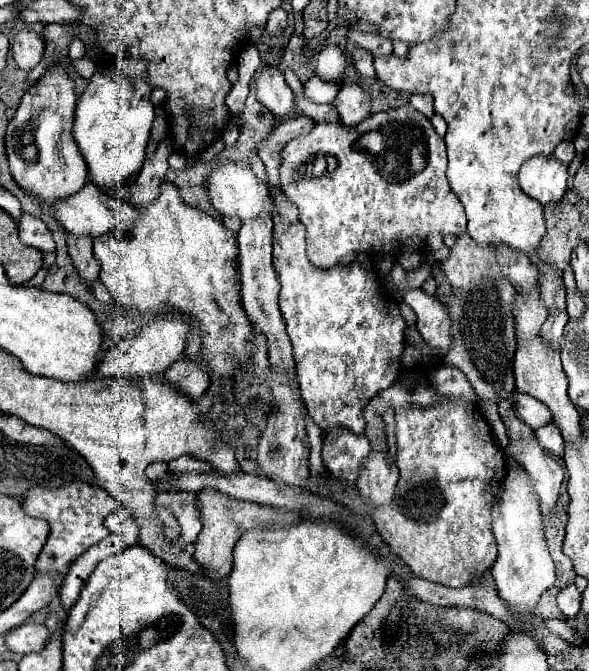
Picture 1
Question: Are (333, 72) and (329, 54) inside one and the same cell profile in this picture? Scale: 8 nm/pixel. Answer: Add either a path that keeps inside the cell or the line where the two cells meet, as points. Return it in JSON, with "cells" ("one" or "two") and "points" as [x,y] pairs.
{"cells":"one","points":[[331,63]]}

